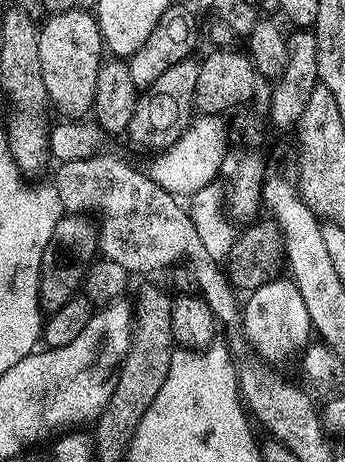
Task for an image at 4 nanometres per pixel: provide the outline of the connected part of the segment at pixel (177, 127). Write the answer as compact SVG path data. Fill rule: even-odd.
M194 56L180 60L180 64L172 64L172 68L168 68L168 72L156 80L156 84L139 93L132 120L126 129L132 145L139 146L142 150L165 152L178 143L184 131L189 130L196 114L194 97L200 77L199 63L199 59Z

